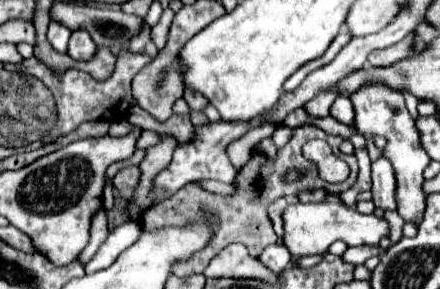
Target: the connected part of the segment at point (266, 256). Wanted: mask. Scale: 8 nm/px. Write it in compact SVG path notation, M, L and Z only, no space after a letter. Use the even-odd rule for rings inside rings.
M272 243L262 251L260 261L274 273L282 273L282 269L292 261L292 255L284 243Z

